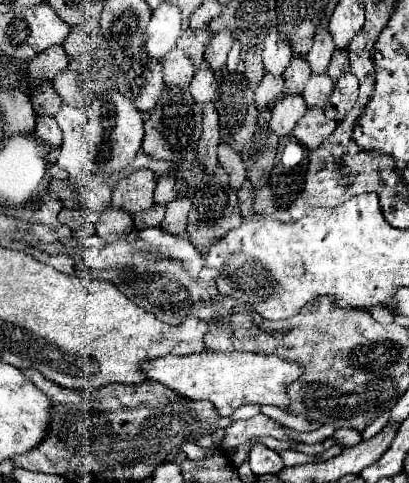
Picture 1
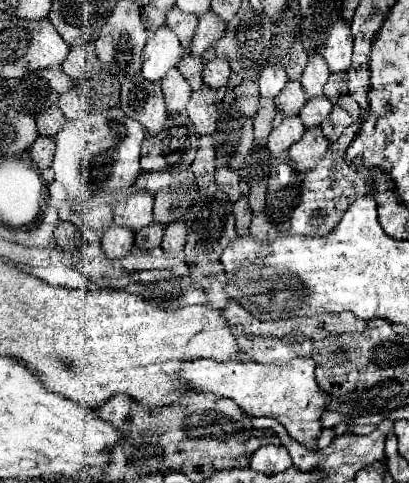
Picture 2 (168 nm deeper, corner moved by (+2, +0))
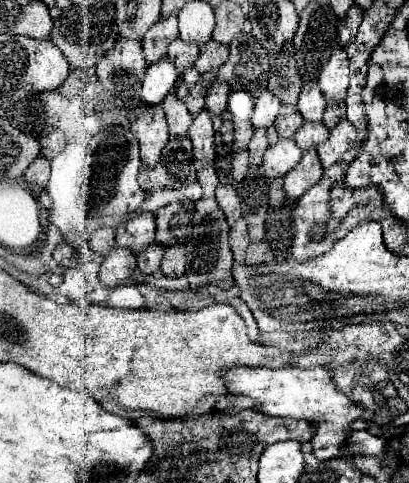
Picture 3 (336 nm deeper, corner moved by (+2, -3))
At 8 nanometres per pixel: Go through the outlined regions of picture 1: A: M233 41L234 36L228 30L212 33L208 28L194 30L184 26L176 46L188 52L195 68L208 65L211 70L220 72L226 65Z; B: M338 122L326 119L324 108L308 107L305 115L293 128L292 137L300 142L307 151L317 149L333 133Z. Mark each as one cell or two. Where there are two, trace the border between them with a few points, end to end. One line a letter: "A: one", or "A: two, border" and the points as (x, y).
A: two, border (212, 33), (203, 52), (205, 64)
B: one

